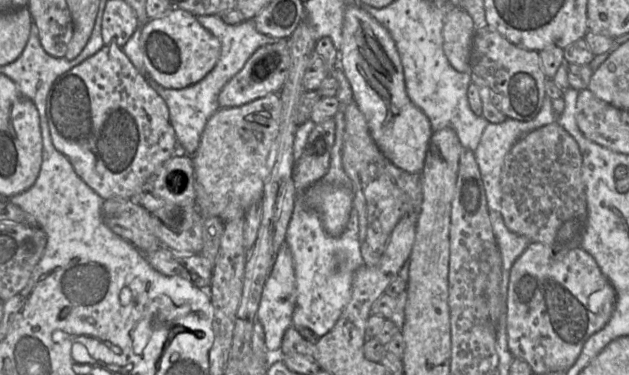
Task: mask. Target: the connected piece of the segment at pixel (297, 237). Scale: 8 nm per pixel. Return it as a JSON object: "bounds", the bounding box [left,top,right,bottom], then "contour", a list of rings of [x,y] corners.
{"bounds":[285,194,364,337],"contour":[[[303,194],[296,195],[285,238],[295,273],[296,298],[292,326],[308,328],[322,337],[332,330],[349,303],[353,274],[364,265],[359,242],[359,220],[353,207],[346,229],[340,236],[333,237],[325,231],[319,217],[305,207]]]}

